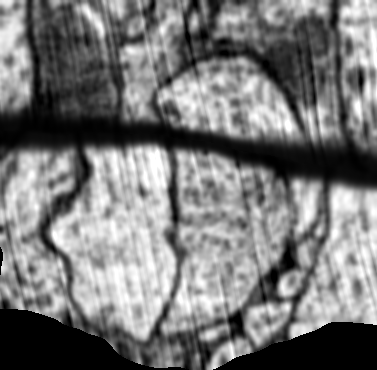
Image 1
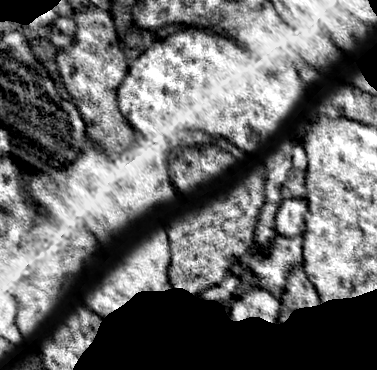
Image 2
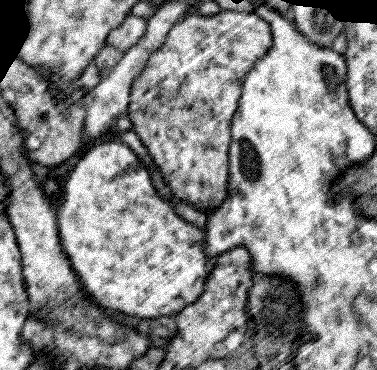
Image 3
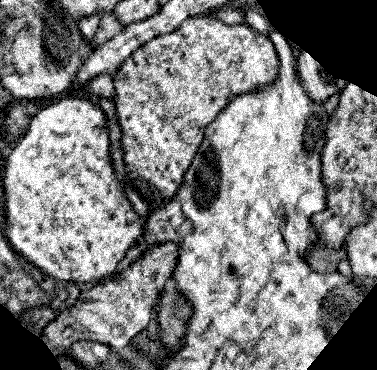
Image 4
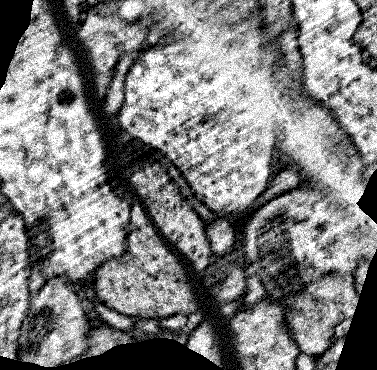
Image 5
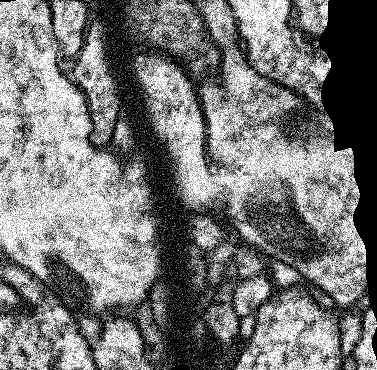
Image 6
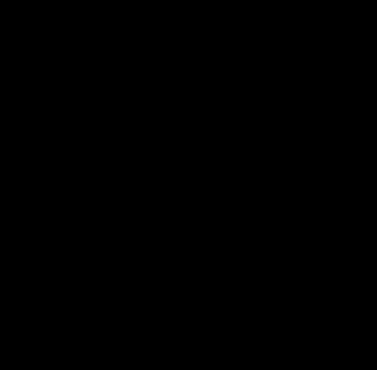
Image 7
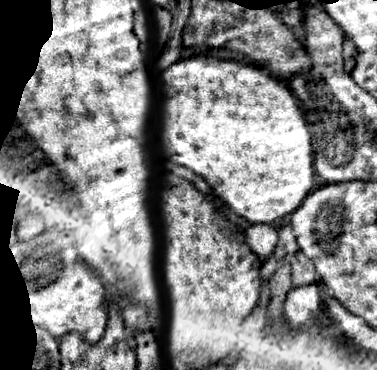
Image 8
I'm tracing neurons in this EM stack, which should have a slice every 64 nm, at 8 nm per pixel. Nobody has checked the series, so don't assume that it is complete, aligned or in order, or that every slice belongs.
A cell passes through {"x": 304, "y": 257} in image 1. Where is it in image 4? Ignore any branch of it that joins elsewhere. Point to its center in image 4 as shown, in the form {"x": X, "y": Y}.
{"x": 110, "y": 26}

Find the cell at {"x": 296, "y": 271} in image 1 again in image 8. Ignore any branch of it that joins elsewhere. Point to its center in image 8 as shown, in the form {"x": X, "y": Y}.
{"x": 303, "y": 303}

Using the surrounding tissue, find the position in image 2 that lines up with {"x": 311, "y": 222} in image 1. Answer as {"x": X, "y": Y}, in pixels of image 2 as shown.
{"x": 289, "y": 161}

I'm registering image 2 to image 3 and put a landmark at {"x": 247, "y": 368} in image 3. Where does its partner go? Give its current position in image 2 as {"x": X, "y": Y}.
{"x": 29, "y": 52}

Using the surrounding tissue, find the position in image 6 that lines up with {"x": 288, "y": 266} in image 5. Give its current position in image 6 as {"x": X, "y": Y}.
{"x": 306, "y": 237}

